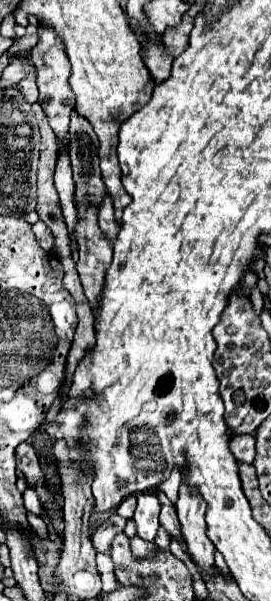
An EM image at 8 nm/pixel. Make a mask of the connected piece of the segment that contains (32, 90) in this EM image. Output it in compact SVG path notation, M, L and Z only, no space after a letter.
M34 73L26 75L26 77L20 81L20 91L22 91L24 99L30 101L30 103L34 103L34 101L38 99L38 87L36 87L36 75L34 75Z

